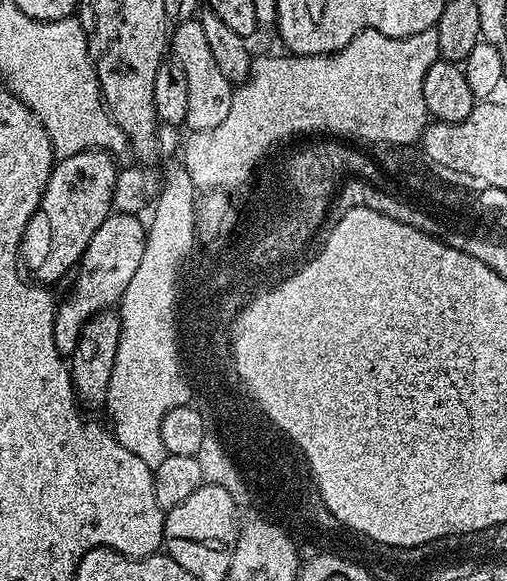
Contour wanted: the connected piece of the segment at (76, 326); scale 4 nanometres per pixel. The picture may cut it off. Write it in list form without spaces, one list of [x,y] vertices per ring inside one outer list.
[[[111,212],[107,219],[94,231],[94,239],[80,256],[76,282],[68,293],[68,298],[59,302],[54,319],[54,343],[61,355],[71,355],[79,341],[84,324],[96,313],[115,306],[130,284],[130,278],[142,263],[142,251],[146,236],[146,225],[135,213]]]

